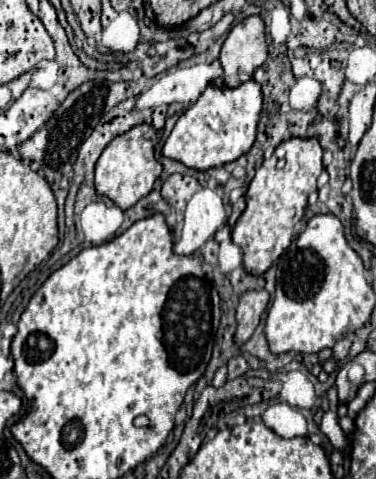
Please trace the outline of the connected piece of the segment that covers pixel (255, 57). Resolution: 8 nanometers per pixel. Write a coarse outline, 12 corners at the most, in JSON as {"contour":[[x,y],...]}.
{"contour":[[264,20],[236,24],[220,50],[224,84],[254,74],[268,58]]}

